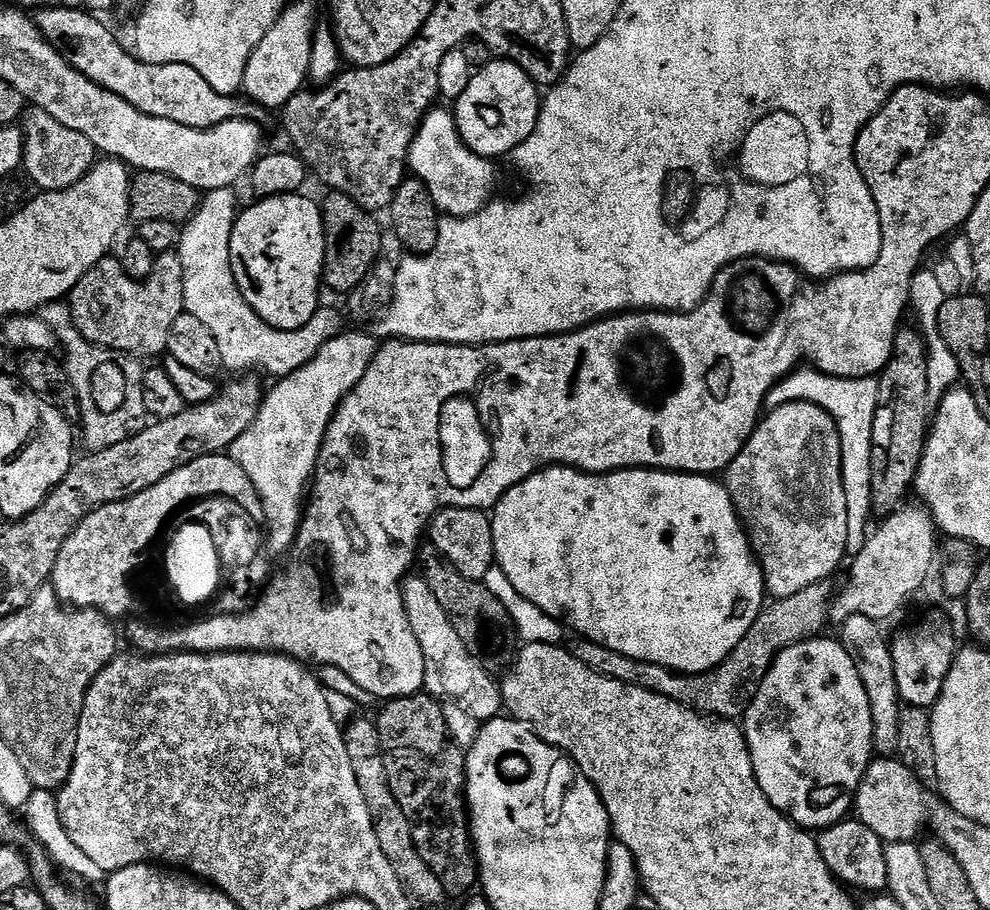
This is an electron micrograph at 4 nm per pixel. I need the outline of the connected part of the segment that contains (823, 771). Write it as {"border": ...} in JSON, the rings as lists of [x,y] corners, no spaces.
{"border":[[[827,635],[813,636],[811,640],[800,640],[794,646],[782,650],[776,655],[775,662],[768,668],[766,678],[758,686],[750,706],[742,717],[744,737],[750,750],[750,758],[754,766],[754,774],[758,778],[758,786],[762,786],[762,794],[779,812],[783,812],[788,819],[800,825],[805,830],[823,830],[834,826],[839,820],[845,819],[853,811],[854,797],[860,788],[862,778],[874,759],[874,722],[870,714],[870,698],[866,698],[866,686],[862,686],[862,678],[858,678],[858,666],[854,666],[854,658],[840,644],[839,639],[827,640]]]}

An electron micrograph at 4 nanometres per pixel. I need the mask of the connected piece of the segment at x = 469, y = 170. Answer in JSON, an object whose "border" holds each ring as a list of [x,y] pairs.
{"border":[[[433,107],[421,120],[408,151],[406,164],[411,175],[423,184],[437,209],[445,217],[473,216],[493,199],[492,183],[496,180],[496,172],[492,169],[493,161],[468,149],[466,142],[460,139],[455,115],[449,109],[447,112],[440,107]]]}

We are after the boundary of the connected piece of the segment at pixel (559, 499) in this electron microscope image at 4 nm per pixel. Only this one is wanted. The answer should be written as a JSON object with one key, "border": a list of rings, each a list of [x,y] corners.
{"border":[[[553,466],[542,468],[530,478],[518,482],[518,486],[511,488],[496,507],[491,509],[490,515],[496,564],[506,574],[506,578],[510,578],[510,586],[514,586],[514,590],[518,590],[522,598],[534,602],[534,606],[538,606],[538,610],[549,621],[569,624],[577,632],[577,637],[598,646],[606,646],[606,650],[626,654],[626,658],[666,666],[672,672],[683,672],[686,676],[709,672],[732,653],[734,646],[738,646],[742,638],[746,638],[750,626],[754,626],[766,607],[764,572],[754,558],[748,534],[736,515],[736,507],[732,505],[727,488],[711,475],[666,472],[655,468],[623,468],[621,472],[589,474],[579,472],[576,468]]]}

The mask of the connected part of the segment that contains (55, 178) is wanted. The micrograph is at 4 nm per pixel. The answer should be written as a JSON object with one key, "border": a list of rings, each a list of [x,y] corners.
{"border":[[[33,107],[25,111],[22,117],[24,136],[23,171],[37,184],[40,192],[64,192],[84,177],[92,165],[97,163],[96,147],[86,138],[86,134],[78,134],[78,130],[70,130],[70,126],[62,126],[58,118],[50,118],[50,114],[41,108]]]}

